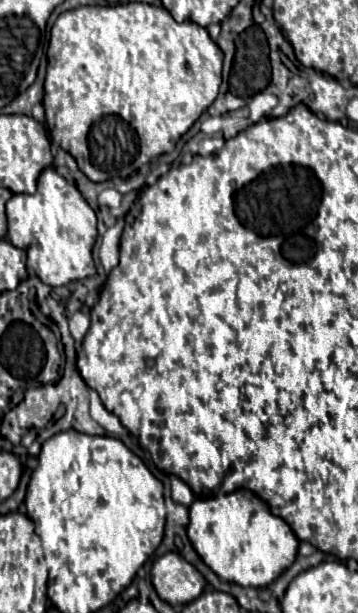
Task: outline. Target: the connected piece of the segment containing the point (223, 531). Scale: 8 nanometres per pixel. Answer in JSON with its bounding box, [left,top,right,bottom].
[188,489,298,587]

